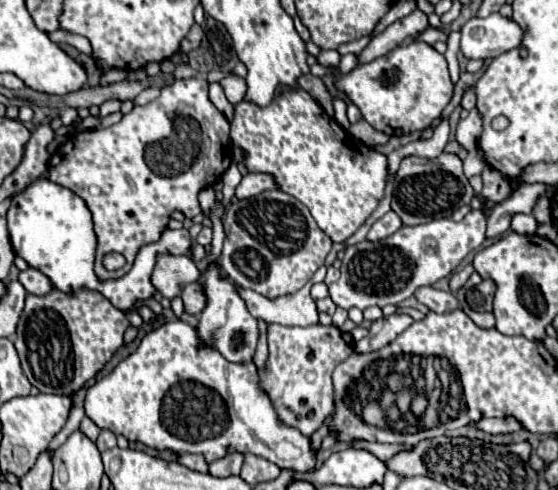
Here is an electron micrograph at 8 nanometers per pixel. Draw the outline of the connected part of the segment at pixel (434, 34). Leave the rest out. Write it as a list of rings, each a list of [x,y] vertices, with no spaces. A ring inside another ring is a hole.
[[[427,27],[427,29],[425,29],[425,31],[421,31],[421,33],[419,33],[415,39],[417,39],[417,41],[425,41],[425,43],[433,45],[435,41],[447,41],[447,35],[445,35],[445,33],[441,33],[439,29]]]

